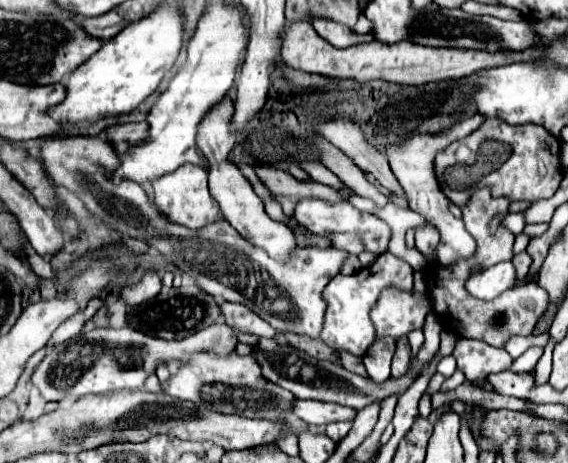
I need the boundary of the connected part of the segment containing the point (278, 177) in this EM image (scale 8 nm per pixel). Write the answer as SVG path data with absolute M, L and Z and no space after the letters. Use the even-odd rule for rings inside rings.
M253 166L255 174L259 176L259 180L275 194L275 196L287 196L287 198L295 198L295 200L303 200L303 198L317 198L317 200L325 200L327 204L339 204L339 202L349 202L353 196L351 188L343 188L343 190L335 190L331 186L319 184L315 180L297 180L293 178L289 172L279 170L279 168L271 168L271 166Z

